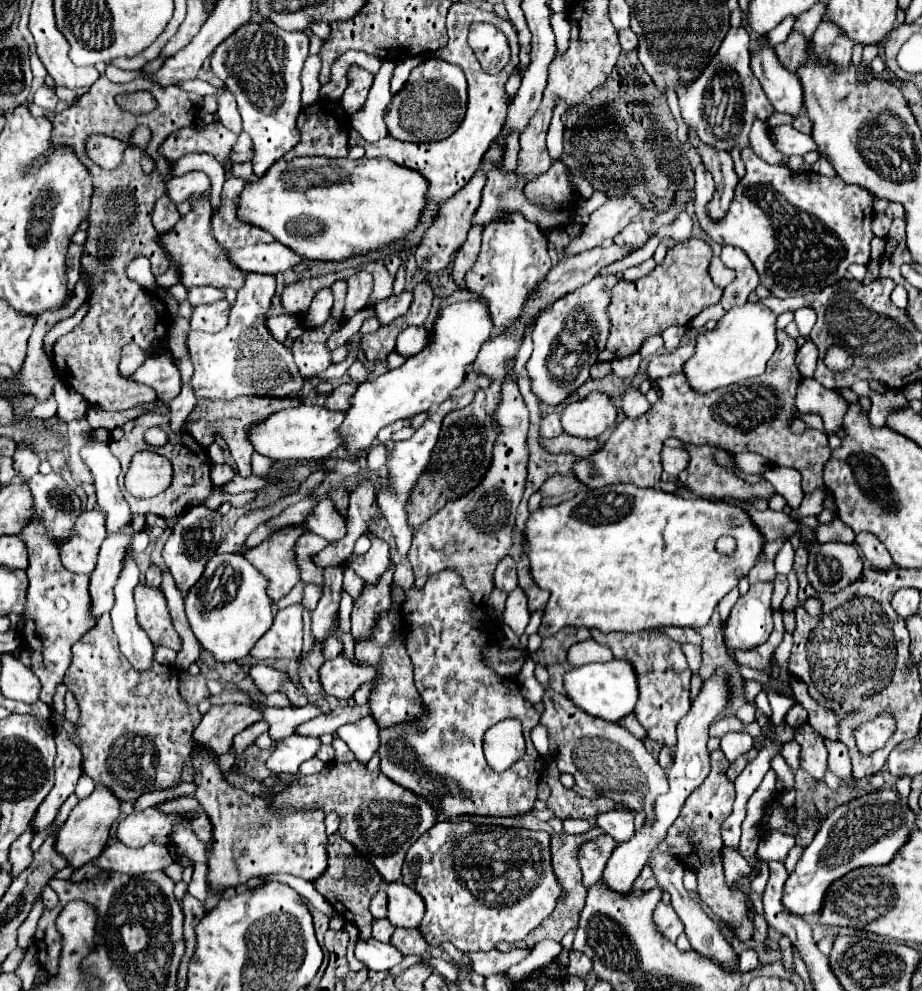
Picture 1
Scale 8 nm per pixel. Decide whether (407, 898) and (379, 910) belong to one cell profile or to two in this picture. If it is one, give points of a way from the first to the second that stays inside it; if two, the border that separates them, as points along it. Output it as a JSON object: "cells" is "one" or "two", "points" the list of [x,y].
{"cells":"two","points":[[384,887],[388,897],[387,918]]}

